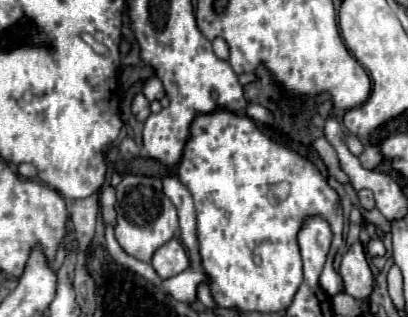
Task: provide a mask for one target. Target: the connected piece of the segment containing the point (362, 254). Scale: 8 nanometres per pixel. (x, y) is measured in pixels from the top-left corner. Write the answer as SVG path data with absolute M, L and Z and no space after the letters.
M356 241L342 257L338 273L342 277L344 293L356 299L368 299L376 287L376 279L370 271L370 265L366 261L366 251L360 241Z

